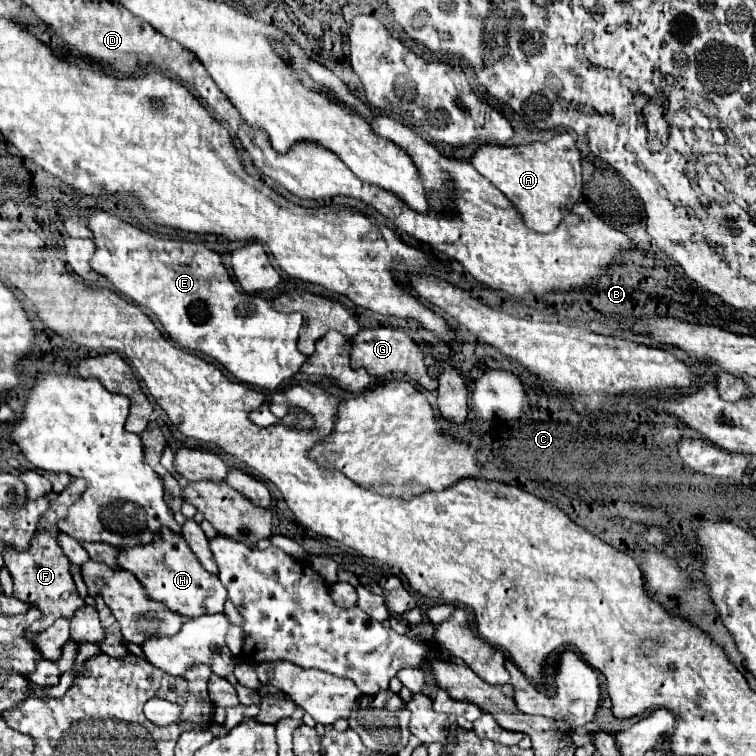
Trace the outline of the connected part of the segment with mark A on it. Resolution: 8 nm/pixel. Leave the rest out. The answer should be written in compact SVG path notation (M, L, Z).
M557 133L547 143L483 145L473 155L473 167L489 179L521 211L523 221L537 233L555 231L581 197L581 153L569 133Z

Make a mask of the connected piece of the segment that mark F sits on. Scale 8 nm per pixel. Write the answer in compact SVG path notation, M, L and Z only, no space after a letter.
M57 527L43 529L43 531L39 531L39 537L35 539L35 543L31 543L31 547L27 551L15 553L15 551L7 549L3 553L5 567L9 569L9 573L13 577L13 595L19 601L33 603L37 609L43 611L43 617L26 630L27 636L44 631L60 617L73 617L79 607L85 607L85 601L77 593L77 587L71 577L71 563L57 541L59 533L61 531Z

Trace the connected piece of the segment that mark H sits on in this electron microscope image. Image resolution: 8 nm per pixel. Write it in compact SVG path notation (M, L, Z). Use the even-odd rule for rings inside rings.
M165 527L149 545L123 547L117 561L121 569L131 571L143 583L147 595L153 601L165 603L171 611L181 613L183 617L199 617L223 611L223 603L227 601L227 591L221 585L219 577L205 571L195 553L189 549L187 541L183 537L177 537L173 531Z

